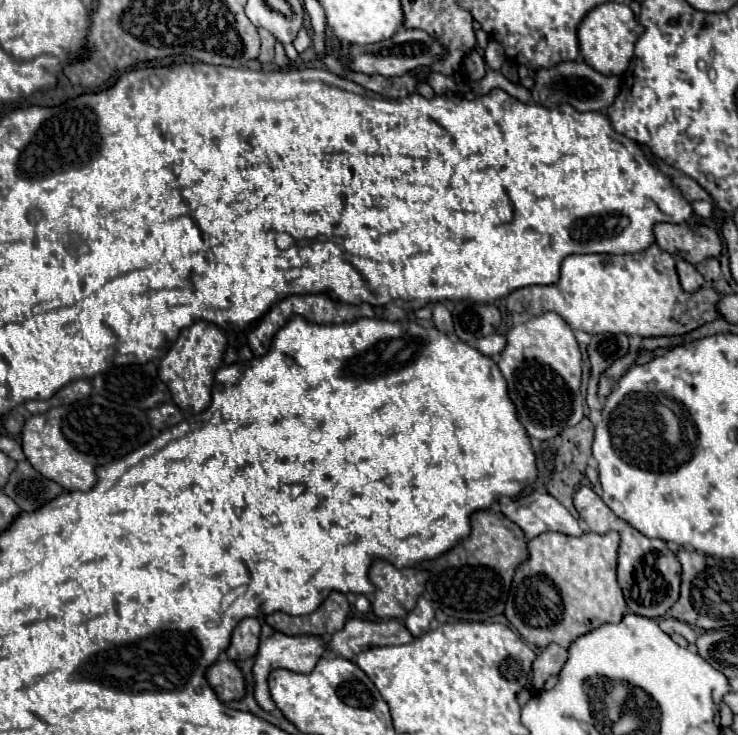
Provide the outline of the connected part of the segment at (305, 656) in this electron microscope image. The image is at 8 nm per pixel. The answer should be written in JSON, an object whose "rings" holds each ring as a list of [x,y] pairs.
{"rings":[[[274,632],[268,638],[260,640],[260,648],[256,652],[256,660],[252,666],[252,674],[254,674],[254,698],[256,702],[266,710],[274,710],[274,704],[264,704],[264,688],[260,688],[260,684],[264,684],[264,678],[270,674],[270,670],[276,668],[286,668],[286,670],[294,670],[294,672],[310,672],[316,662],[322,658],[322,654],[326,652],[326,642],[320,636],[286,636],[282,632]]]}

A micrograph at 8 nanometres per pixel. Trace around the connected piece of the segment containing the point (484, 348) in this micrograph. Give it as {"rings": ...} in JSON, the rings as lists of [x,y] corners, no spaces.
{"rings":[[[494,332],[490,336],[484,336],[478,342],[478,350],[482,354],[488,354],[488,356],[498,356],[504,348],[506,348],[506,336],[498,334],[498,332]]]}

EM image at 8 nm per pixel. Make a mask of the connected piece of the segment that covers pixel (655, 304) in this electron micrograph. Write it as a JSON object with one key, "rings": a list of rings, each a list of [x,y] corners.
{"rings":[[[652,244],[642,252],[636,254],[572,254],[564,258],[562,262],[562,276],[552,286],[526,286],[516,292],[512,292],[506,298],[506,306],[510,312],[528,312],[534,316],[540,316],[544,312],[556,312],[564,322],[574,328],[588,334],[626,334],[626,336],[642,336],[642,338],[656,338],[656,336],[682,336],[696,328],[700,328],[706,322],[716,320],[718,314],[718,300],[720,294],[716,290],[700,288],[694,294],[688,294],[682,290],[674,266],[674,256],[660,250],[660,246]]]}

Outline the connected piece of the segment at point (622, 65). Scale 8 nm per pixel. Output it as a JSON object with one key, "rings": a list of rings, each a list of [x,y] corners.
{"rings":[[[604,2],[604,4],[596,6],[594,10],[590,10],[578,28],[580,54],[600,74],[622,76],[632,58],[634,44],[642,32],[644,32],[644,26],[636,20],[630,6],[618,4],[618,2]]]}

